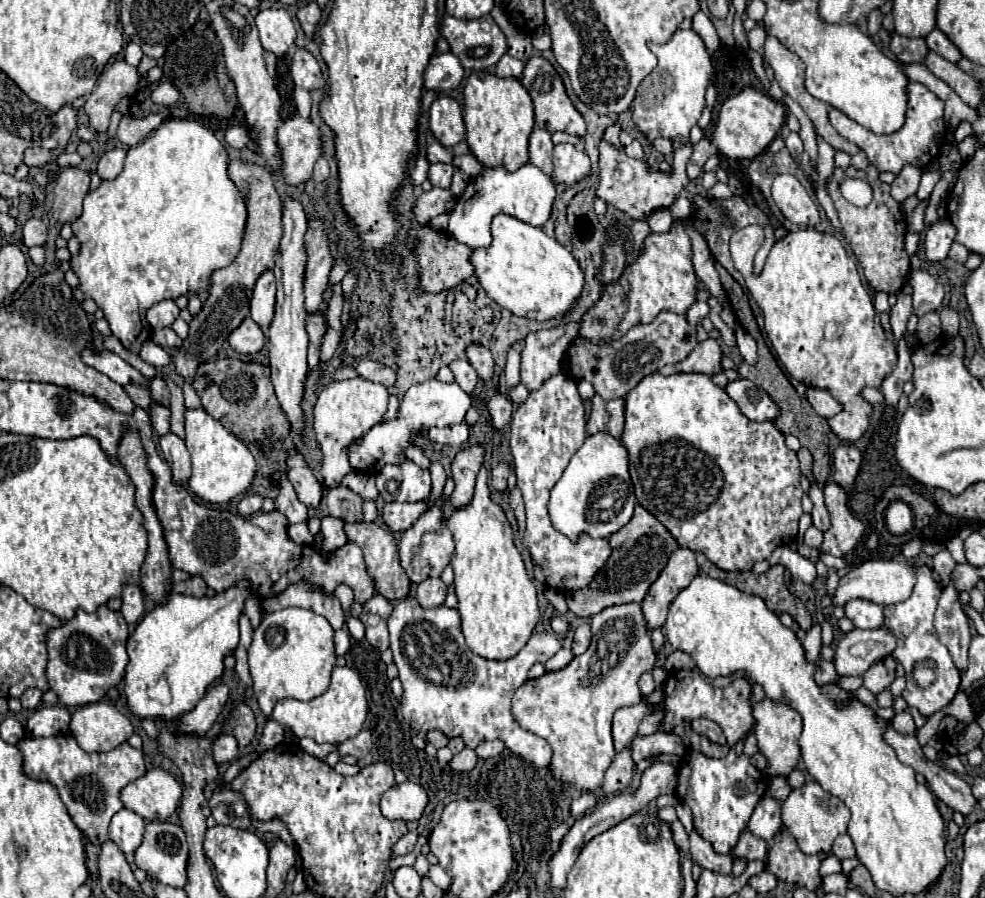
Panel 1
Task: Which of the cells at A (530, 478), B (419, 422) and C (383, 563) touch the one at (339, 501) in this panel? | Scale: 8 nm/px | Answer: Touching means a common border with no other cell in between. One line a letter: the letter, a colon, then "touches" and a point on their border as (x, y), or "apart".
A: apart
B: apart
C: touches (354, 522)

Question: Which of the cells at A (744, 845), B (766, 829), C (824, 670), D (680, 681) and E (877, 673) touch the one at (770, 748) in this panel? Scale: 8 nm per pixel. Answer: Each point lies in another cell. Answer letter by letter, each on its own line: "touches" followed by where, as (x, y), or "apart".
A: apart
B: apart
C: apart
D: touches (752, 717)
E: apart

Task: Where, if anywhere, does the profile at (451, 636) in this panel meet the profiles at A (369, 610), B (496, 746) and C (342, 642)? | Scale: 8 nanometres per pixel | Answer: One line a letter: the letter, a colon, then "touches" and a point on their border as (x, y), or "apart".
A: touches (387, 625)
B: touches (491, 740)
C: apart

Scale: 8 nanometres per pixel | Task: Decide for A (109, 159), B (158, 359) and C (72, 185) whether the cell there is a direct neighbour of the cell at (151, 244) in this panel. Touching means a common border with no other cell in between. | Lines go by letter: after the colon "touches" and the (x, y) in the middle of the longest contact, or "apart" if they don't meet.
A: touches (121, 170)
B: touches (142, 345)
C: touches (81, 208)

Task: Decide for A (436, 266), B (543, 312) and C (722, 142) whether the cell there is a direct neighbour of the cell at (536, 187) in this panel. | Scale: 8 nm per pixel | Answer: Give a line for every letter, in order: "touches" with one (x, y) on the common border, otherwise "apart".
A: touches (458, 240)
B: touches (510, 216)
C: apart

